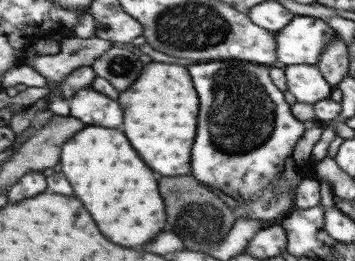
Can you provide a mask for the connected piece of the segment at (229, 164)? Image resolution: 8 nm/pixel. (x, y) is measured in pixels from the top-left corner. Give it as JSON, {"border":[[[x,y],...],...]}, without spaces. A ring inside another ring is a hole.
{"border":[[[238,60],[210,61],[188,67],[200,101],[196,137],[190,149],[189,173],[200,185],[218,189],[233,200],[249,201],[258,197],[271,183],[271,179],[283,171],[284,160],[291,156],[295,143],[303,136],[304,131],[323,125],[318,120],[302,123],[292,116],[283,93],[269,78],[269,68],[248,62],[240,63]]]}

